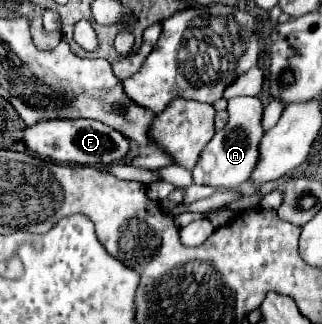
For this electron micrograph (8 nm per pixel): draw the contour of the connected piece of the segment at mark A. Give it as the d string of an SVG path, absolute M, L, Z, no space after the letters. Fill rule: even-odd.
M231 98L227 106L227 124L223 130L215 132L211 142L201 150L199 162L193 168L193 182L195 184L207 184L213 188L225 188L233 190L239 184L247 182L249 176L253 174L253 168L257 168L257 156L259 156L259 142L261 136L265 134L261 126L261 116L263 116L263 102L261 98Z

